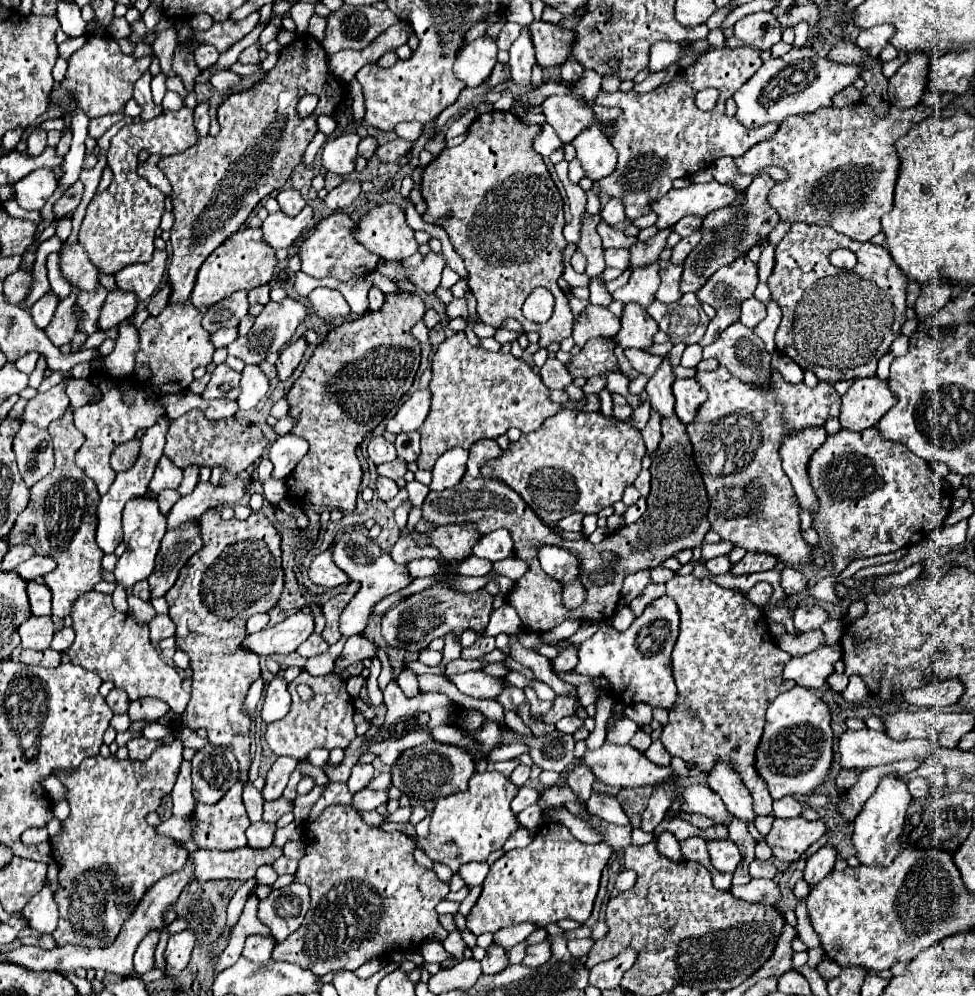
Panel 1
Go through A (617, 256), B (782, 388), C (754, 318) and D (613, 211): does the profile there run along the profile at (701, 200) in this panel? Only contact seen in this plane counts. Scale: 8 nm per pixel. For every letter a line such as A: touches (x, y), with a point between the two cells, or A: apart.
A: apart
B: apart
C: apart
D: apart

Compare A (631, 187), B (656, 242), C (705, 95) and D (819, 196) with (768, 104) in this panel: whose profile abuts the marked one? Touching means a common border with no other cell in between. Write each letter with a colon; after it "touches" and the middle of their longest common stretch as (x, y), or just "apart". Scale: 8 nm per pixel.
A: touches (756, 126)
B: apart
C: apart
D: touches (805, 113)

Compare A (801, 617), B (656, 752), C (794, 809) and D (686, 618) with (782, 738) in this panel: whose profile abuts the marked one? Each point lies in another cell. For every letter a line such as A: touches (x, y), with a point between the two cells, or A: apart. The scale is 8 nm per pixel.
A: apart
B: apart
C: touches (783, 796)
D: touches (760, 741)

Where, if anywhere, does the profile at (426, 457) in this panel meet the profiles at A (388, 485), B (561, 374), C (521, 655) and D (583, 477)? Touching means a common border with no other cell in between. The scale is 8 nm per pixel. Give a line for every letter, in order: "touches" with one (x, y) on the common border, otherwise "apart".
A: apart
B: touches (543, 381)
C: apart
D: touches (557, 413)

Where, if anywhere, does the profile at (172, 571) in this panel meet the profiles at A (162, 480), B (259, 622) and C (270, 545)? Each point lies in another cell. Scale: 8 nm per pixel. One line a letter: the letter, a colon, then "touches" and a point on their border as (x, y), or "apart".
A: apart
B: apart
C: touches (189, 557)

